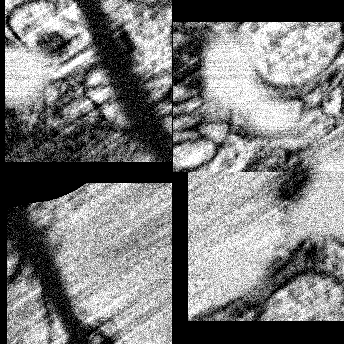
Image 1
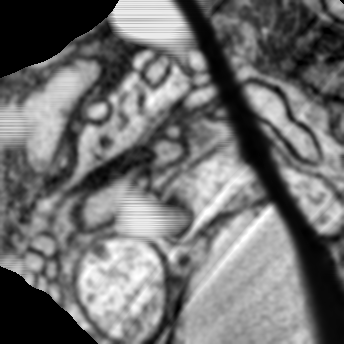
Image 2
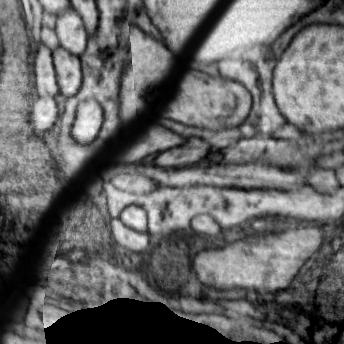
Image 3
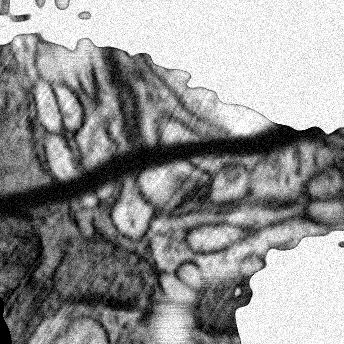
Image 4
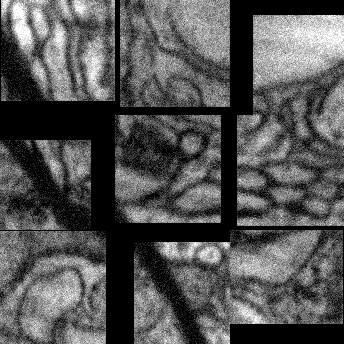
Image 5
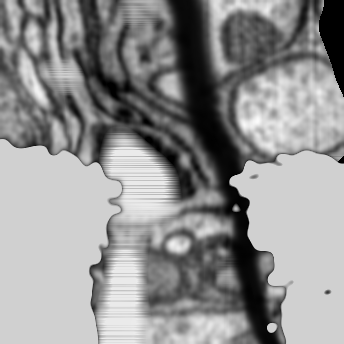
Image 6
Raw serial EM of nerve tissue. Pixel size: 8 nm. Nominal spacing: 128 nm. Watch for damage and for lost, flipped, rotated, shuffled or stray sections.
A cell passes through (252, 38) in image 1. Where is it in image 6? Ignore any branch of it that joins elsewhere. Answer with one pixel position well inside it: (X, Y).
(295, 110)

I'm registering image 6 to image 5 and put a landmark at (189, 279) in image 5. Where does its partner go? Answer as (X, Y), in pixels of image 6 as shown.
(164, 277)

